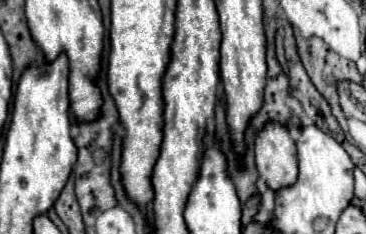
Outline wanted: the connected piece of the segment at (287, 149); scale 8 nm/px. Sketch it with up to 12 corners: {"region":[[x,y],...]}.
{"region":[[287,126],[255,134],[259,178],[271,190],[297,180],[297,148]]}

